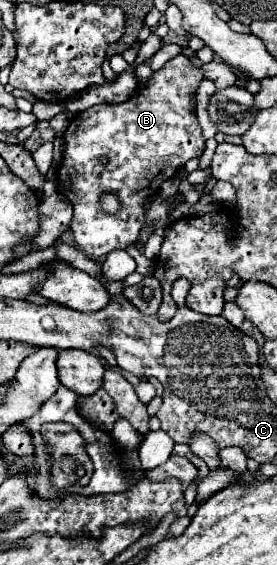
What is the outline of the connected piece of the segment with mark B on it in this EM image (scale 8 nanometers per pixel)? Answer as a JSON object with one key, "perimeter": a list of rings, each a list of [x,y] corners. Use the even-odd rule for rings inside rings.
{"perimeter":[[[183,54],[175,56],[167,66],[155,72],[149,82],[137,88],[137,94],[121,104],[97,104],[81,114],[77,114],[69,128],[63,134],[65,154],[63,162],[57,170],[57,192],[63,194],[73,204],[73,220],[71,232],[79,244],[79,248],[93,258],[107,256],[113,250],[125,250],[135,244],[145,224],[145,204],[159,194],[161,184],[173,178],[191,158],[199,158],[205,150],[205,138],[201,134],[201,126],[195,114],[195,94],[203,80],[203,70],[193,66],[189,58]],[[101,156],[107,156],[109,162],[101,164]],[[115,194],[121,202],[119,212],[107,214],[101,208],[101,196]]]}

